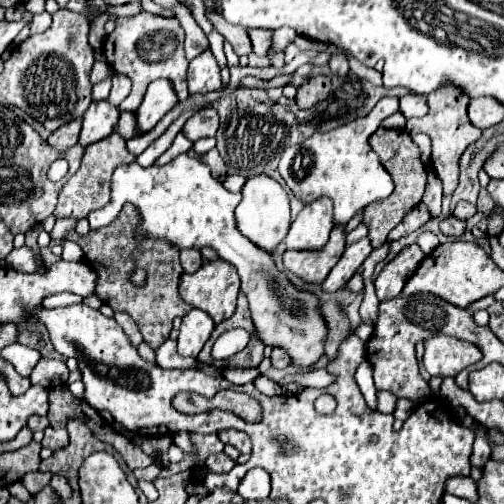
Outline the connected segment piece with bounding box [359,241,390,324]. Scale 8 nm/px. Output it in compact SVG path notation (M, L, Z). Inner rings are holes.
M386 241L380 249L374 249L368 259L362 263L362 275L364 275L364 297L359 308L359 314L362 321L374 324L378 317L379 300L375 293L373 273L374 267L378 265L378 261L386 259L388 253L388 245L390 241Z

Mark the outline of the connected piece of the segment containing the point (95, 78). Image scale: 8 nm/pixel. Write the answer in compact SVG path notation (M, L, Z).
M95 62L91 73L90 73L90 81L92 83L100 83L102 79L106 79L109 75L110 66L106 62Z

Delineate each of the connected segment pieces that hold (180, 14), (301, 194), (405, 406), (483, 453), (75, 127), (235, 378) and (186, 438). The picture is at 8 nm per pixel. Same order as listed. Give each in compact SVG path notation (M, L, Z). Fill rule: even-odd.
M175 5L172 11L178 17L183 29L185 29L184 50L186 58L191 61L209 48L209 41L190 11L186 7L181 6L183 5Z
M382 97L378 105L372 109L372 113L368 113L366 117L354 119L328 133L314 133L306 141L292 145L282 153L282 159L278 163L282 179L292 189L292 193L304 203L310 203L322 195L330 197L334 201L336 223L346 225L358 209L364 209L374 201L386 199L394 191L392 177L382 167L368 139L380 127L382 119L394 115L396 111L398 111L398 99Z
M398 399L398 405L396 405L396 411L394 411L394 431L400 431L406 417L412 413L414 409L414 403L410 399Z
M474 423L476 425L476 432L470 463L472 467L483 467L490 458L491 448L485 438L487 430L481 425L478 425L478 423Z
M74 119L62 127L58 127L50 137L48 137L48 145L54 147L58 152L64 152L70 147L74 147L78 143L78 135L80 135L82 119Z
M226 367L222 369L222 375L234 383L234 385L244 385L250 383L258 377L258 369L242 369L242 367Z
M185 431L176 433L173 436L173 442L175 445L181 448L183 452L192 453L196 455L196 451L194 450L191 439L190 439L190 433Z

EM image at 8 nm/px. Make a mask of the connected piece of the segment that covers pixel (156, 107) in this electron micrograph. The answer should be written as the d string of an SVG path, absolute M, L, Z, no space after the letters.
M156 79L146 95L142 105L136 109L136 121L138 121L138 131L144 135L148 133L174 105L178 103L176 93L166 79Z

